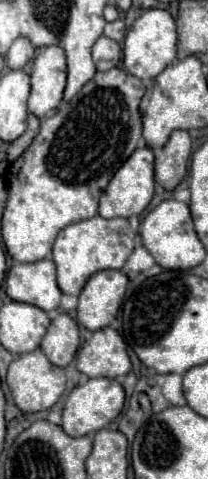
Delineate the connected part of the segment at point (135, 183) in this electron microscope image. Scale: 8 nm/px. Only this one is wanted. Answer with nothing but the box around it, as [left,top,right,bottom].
[100,145,154,219]

